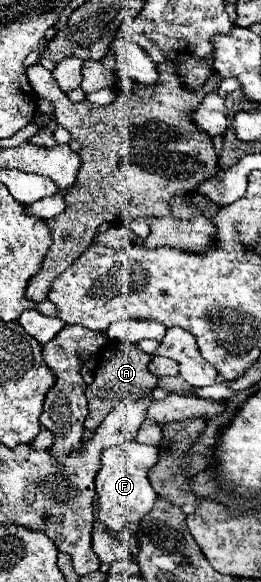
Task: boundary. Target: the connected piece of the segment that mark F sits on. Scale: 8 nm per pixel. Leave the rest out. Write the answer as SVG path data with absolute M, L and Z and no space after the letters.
M128 440L124 444L106 448L102 452L102 468L96 474L96 492L98 492L98 518L100 522L114 532L136 532L138 522L144 514L154 508L156 492L148 482L150 468L158 462L158 448Z

